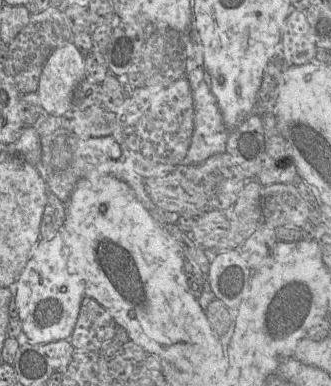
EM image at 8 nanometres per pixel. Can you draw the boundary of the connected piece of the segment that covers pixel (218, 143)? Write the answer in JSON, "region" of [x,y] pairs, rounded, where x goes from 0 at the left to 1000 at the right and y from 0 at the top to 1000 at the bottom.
{"region":[[[598,174],[592,181],[565,184],[562,192],[586,259],[586,337],[574,381],[550,425],[595,427],[628,409],[680,396],[695,334],[683,326],[668,285],[656,267],[647,244],[637,236],[628,197],[613,174]]]}

